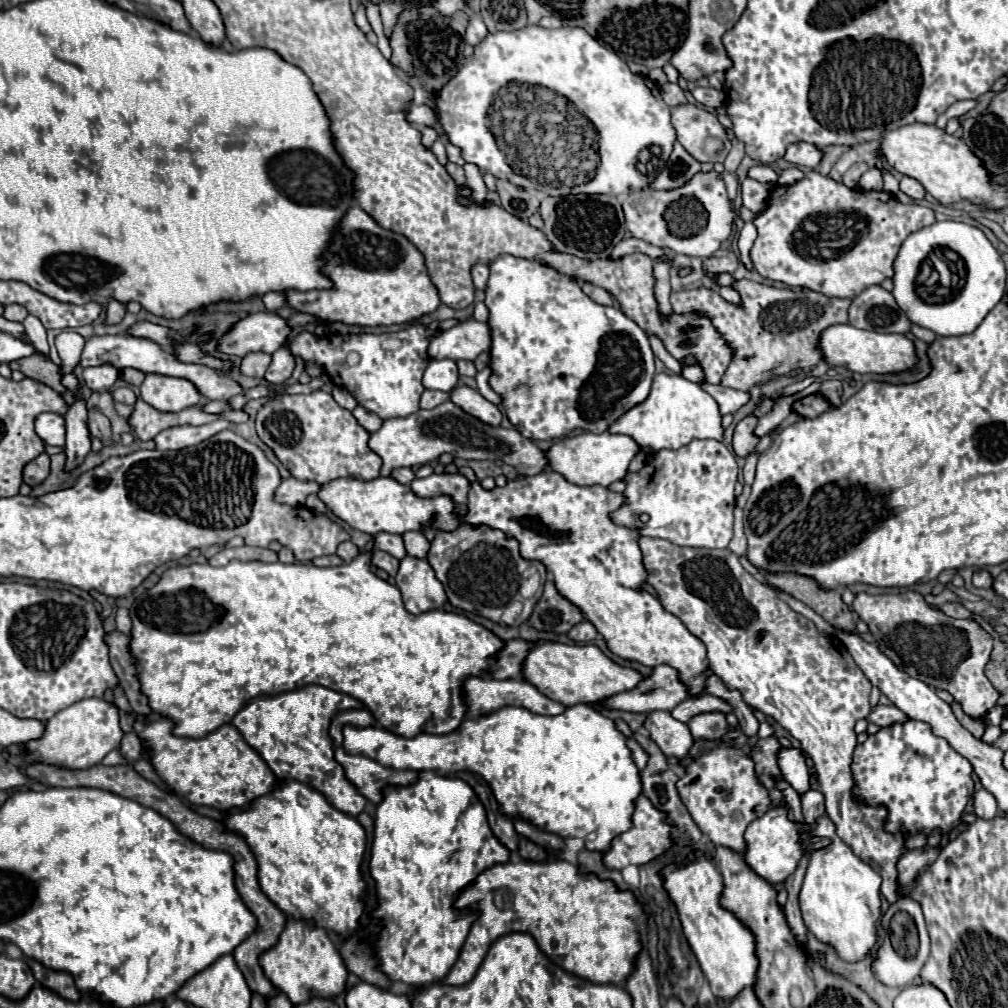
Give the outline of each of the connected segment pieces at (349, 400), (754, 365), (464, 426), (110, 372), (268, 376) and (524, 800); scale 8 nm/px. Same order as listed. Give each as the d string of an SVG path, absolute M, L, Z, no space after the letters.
M335 387L333 389L333 393L331 393L333 397L335 397L335 401L343 407L343 409L349 409L349 411L353 411L355 407L357 407L357 403L355 403L355 399L345 391L345 389L341 389L341 387Z
M747 279L737 281L733 287L743 299L739 307L727 303L715 289L701 287L671 293L671 307L675 313L703 311L735 349L735 357L721 379L723 387L749 391L753 385L777 375L791 375L799 369L809 373L823 357L819 349L821 333L831 325L849 323L847 309L851 299L827 297L811 289L775 289Z
M445 401L443 405L431 411L421 409L419 413L409 417L383 421L383 427L371 433L369 447L383 459L383 469L381 469L383 477L387 477L397 467L415 467L415 465L431 463L439 459L441 453L449 453L457 459L503 461L513 465L523 475L537 475L547 467L545 451L537 449L517 429L485 425L479 419L465 413L453 401Z
M99 365L99 367L87 367L83 369L83 381L91 391L103 393L109 391L113 387L113 383L117 381L119 371L111 365Z
M281 347L273 353L273 361L263 379L271 385L283 385L291 377L293 369L295 369L295 357L285 347Z
M585 703L567 707L561 715L555 717L535 715L523 707L501 707L493 713L481 715L479 719L465 719L451 733L421 733L411 739L395 735L383 727L343 727L343 745L345 751L351 755L363 755L393 769L437 769L443 773L477 773L487 781L499 803L499 811L509 819L523 819L563 839L595 833L595 841L587 841L585 847L589 851L599 853L607 851L615 835L631 827L631 815L635 809L633 803L641 795L639 769L631 761L631 751L625 745L623 733L615 729L615 723L609 717L601 715L597 709Z

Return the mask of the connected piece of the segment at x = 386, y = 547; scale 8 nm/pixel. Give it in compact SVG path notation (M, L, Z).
M377 533L373 537L373 549L385 551L385 553L397 557L397 559L403 559L407 555L401 535L391 535L391 533Z

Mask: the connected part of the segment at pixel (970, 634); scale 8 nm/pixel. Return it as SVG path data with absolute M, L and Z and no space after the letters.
M907 591L901 595L867 595L859 593L853 603L855 613L869 625L869 631L879 643L879 649L903 671L907 671L911 677L925 681L929 687L943 687L947 689L955 701L961 703L963 711L969 717L983 717L987 709L991 709L999 697L999 693L993 689L989 679L983 675L983 667L989 661L991 653L991 641L987 633L979 627L973 619L951 619L945 613L929 607L921 593Z

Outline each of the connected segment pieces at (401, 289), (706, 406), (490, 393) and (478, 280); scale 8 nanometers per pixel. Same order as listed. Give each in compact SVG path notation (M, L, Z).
M357 203L345 213L325 259L325 275L329 275L335 287L305 293L287 291L289 307L323 321L377 327L415 321L435 313L441 305L437 287L427 273L423 253L405 235L383 229Z
M673 373L655 375L649 397L623 413L613 425L609 425L607 431L629 435L639 447L649 447L653 451L679 449L691 439L723 439L717 401L697 383L691 383L685 377Z
M485 367L483 371L477 373L477 391L479 391L485 399L489 399L491 403L495 403L495 405L501 407L503 399L501 399L499 393L495 393L495 391L491 389L491 385L489 385L489 375L491 375L491 367Z
M479 263L479 265L473 267L471 275L473 275L473 283L475 283L475 287L481 289L481 291L485 291L485 289L487 289L487 279L489 279L489 267Z

